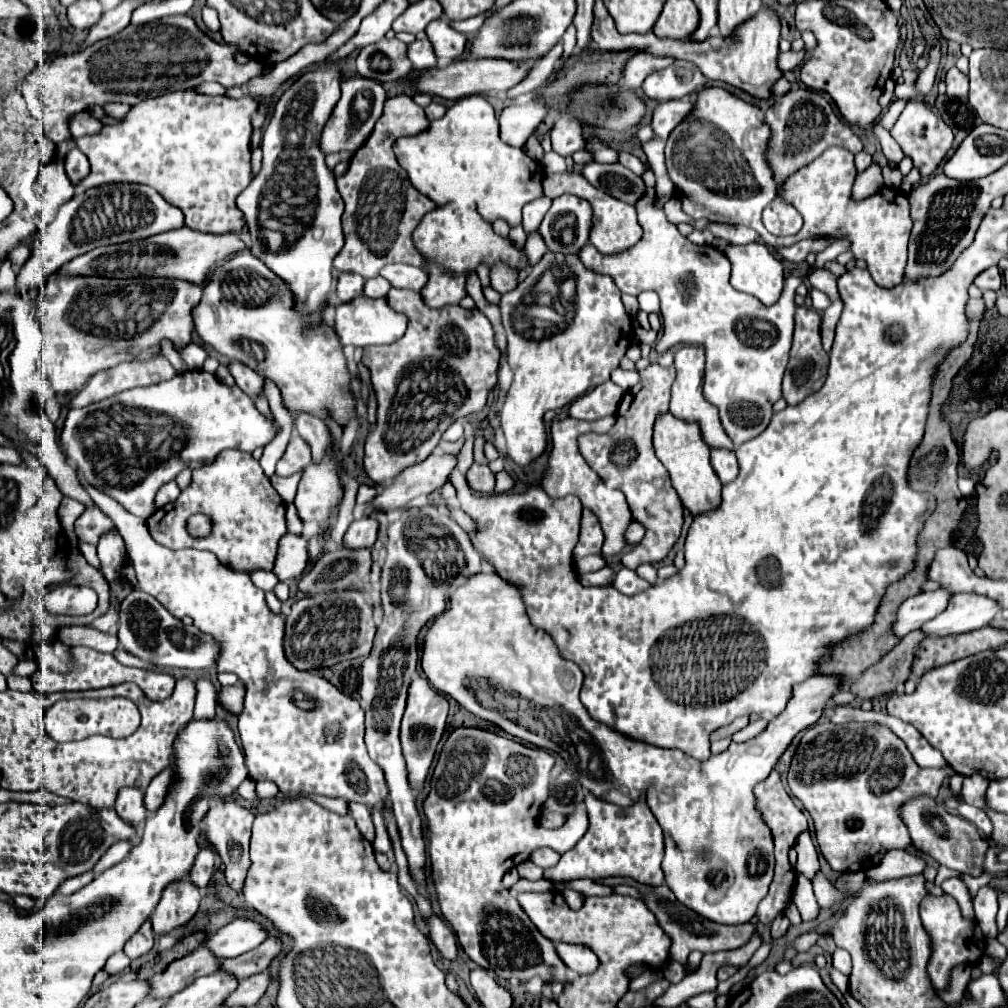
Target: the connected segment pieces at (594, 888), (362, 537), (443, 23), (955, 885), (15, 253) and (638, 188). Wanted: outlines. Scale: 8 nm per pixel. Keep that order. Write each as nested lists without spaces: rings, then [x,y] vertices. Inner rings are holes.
[[[578,879],[578,881],[574,881],[574,883],[562,883],[562,885],[556,885],[556,889],[574,889],[574,891],[582,891],[582,893],[586,893],[586,895],[612,895],[614,893],[614,889],[612,887],[608,887],[608,885],[598,885],[598,883],[594,883],[594,881],[590,881],[590,879]]]
[[[362,517],[358,521],[352,521],[344,535],[346,547],[372,547],[378,539],[378,527],[380,523],[374,517]]]
[[[444,17],[430,21],[426,27],[426,35],[428,35],[430,43],[434,45],[434,51],[440,61],[454,61],[456,57],[460,57],[464,53],[466,37],[462,33],[454,31],[448,25],[448,19],[444,19]]]
[[[946,879],[946,881],[942,883],[942,889],[944,889],[944,893],[948,893],[948,895],[952,895],[952,897],[958,899],[958,903],[960,903],[960,907],[962,907],[962,913],[964,913],[966,917],[974,917],[972,895],[970,895],[966,883],[962,883],[960,879]]]
[[[26,243],[14,247],[12,253],[8,255],[8,259],[10,259],[12,265],[14,265],[14,269],[20,269],[28,257],[30,257],[30,251],[28,251],[28,245],[26,245]]]
[[[596,161],[586,163],[582,175],[600,191],[606,191],[608,195],[626,201],[630,205],[636,205],[646,195],[646,185],[642,177],[632,173],[620,163],[614,165],[602,165]]]

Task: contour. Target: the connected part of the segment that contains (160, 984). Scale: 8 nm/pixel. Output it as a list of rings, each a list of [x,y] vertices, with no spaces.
[[[198,947],[196,951],[188,953],[186,957],[170,963],[164,973],[158,973],[152,977],[154,997],[168,999],[176,995],[178,991],[194,983],[194,979],[216,973],[220,969],[220,963],[222,959],[216,957],[208,947]]]

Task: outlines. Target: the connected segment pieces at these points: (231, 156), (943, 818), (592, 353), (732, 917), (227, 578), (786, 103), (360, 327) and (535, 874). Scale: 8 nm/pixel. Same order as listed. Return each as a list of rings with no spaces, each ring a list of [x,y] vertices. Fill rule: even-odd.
[[[194,89],[146,99],[134,105],[120,123],[102,127],[98,135],[74,139],[92,165],[90,175],[80,185],[90,189],[104,183],[146,183],[182,209],[190,229],[240,233],[244,215],[236,207],[236,197],[252,181],[250,117],[256,109],[258,103],[252,97],[210,97]]]
[[[918,795],[918,797],[908,799],[900,807],[900,819],[908,827],[912,843],[918,851],[928,853],[940,865],[946,865],[946,867],[956,869],[960,873],[966,873],[972,877],[978,877],[982,873],[984,853],[990,845],[984,837],[980,837],[974,823],[970,823],[958,815],[948,813],[944,805],[936,805],[936,799],[932,799],[928,795]]]
[[[548,253],[530,269],[528,277],[514,291],[502,295],[498,305],[502,311],[502,325],[508,333],[508,365],[514,373],[512,387],[500,409],[500,425],[506,437],[506,453],[520,467],[530,465],[546,451],[548,437],[542,419],[544,413],[550,409],[562,409],[574,399],[582,397],[586,391],[606,383],[610,373],[618,369],[620,359],[634,339],[632,319],[624,311],[616,283],[606,275],[594,275],[594,271],[586,271],[576,255],[564,257],[564,265],[568,265],[576,283],[574,319],[562,323],[560,331],[540,339],[530,337],[524,329],[524,295],[530,293],[532,285],[540,281],[542,273],[550,269],[552,263],[552,253]]]
[[[478,573],[470,577],[466,585],[454,591],[448,611],[436,617],[426,635],[422,669],[434,689],[456,699],[466,711],[498,725],[506,733],[526,743],[558,753],[570,765],[580,785],[592,795],[598,795],[602,801],[626,809],[636,805],[644,797],[646,805],[664,831],[666,855],[662,871],[666,875],[666,885],[672,889],[676,899],[692,911],[710,921],[732,925],[750,921],[756,915],[758,903],[766,897],[774,875],[772,831],[762,821],[752,789],[772,773],[774,765],[788,749],[792,739],[800,731],[814,725],[820,719],[824,707],[842,689],[840,677],[822,673],[794,685],[786,709],[778,717],[774,717],[758,737],[746,743],[732,743],[724,753],[710,755],[710,759],[706,761],[688,757],[680,749],[662,749],[636,741],[590,717],[578,697],[584,681],[580,667],[560,655],[554,639],[544,629],[538,629],[530,623],[520,591],[508,585],[496,573]],[[498,689],[506,691],[508,699],[512,699],[512,703],[508,703],[510,709],[504,701],[500,705],[500,711],[486,705],[486,695],[498,695]]]
[[[88,483],[84,487],[124,537],[128,555],[134,559],[140,589],[156,597],[174,617],[188,616],[200,631],[214,635],[222,651],[216,671],[236,673],[246,685],[238,731],[250,779],[274,781],[286,795],[316,793],[382,805],[388,789],[382,769],[368,757],[364,745],[364,711],[360,703],[340,693],[324,677],[296,671],[286,663],[282,649],[284,615],[274,615],[268,609],[264,591],[250,581],[250,575],[230,571],[210,551],[172,551],[158,545],[150,537],[146,521],[128,513],[96,487]],[[296,701],[310,701],[310,707],[302,707]]]
[[[798,87],[782,97],[776,97],[772,107],[764,115],[764,123],[770,127],[772,133],[766,149],[766,163],[772,169],[774,181],[778,185],[782,185],[792,173],[812,163],[828,147],[838,145],[854,155],[862,151],[860,137],[854,135],[848,123],[844,123],[838,115],[834,115],[834,109],[830,107],[826,95],[810,91],[806,87]]]
[[[356,297],[348,303],[340,303],[336,307],[336,333],[342,345],[354,347],[368,347],[368,345],[388,345],[400,339],[406,333],[408,317],[394,311],[386,299],[370,299],[370,297]]]
[[[525,861],[516,867],[521,878],[539,880],[543,877],[543,869],[530,861]]]

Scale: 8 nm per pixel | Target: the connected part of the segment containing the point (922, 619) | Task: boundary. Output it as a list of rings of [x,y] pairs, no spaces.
[[[938,589],[938,591],[926,591],[922,595],[914,595],[906,599],[906,603],[902,603],[902,607],[898,609],[894,633],[904,637],[910,631],[920,629],[926,621],[934,619],[948,607],[950,597],[952,597],[950,591]]]

